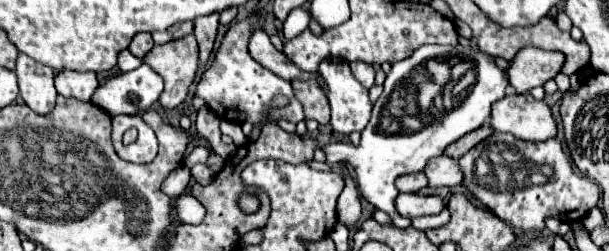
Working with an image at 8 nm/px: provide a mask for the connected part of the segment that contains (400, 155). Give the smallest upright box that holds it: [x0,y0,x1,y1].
[320,45,508,227]

